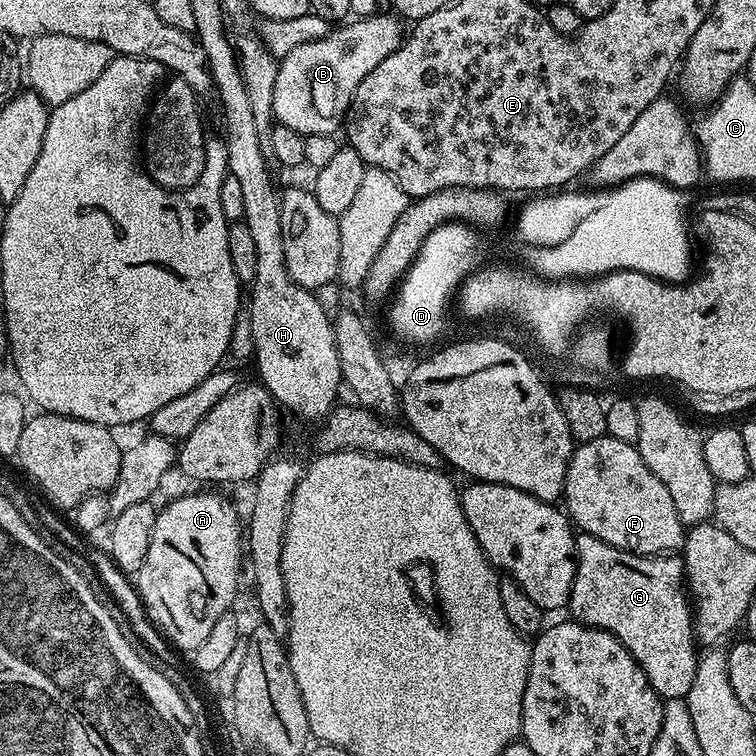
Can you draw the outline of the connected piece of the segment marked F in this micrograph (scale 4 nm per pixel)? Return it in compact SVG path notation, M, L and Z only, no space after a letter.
M613 436L575 445L566 470L562 504L568 519L583 535L598 538L623 552L659 556L685 547L686 526L678 518L678 510L674 510L674 498L658 482L654 470L642 462L636 445L618 442Z

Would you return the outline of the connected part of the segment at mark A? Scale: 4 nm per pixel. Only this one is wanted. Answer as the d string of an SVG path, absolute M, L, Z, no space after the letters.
M216 490L200 491L204 492L180 496L157 511L154 530L150 534L150 550L146 550L146 558L134 576L149 618L160 627L161 634L185 654L202 646L214 622L233 607L232 599L240 584L240 564L242 568L242 516L236 513L235 506L226 497L212 492Z

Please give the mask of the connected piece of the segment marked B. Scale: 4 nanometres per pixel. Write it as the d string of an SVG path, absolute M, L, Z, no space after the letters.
M382 10L341 23L322 39L304 42L281 57L274 82L272 115L275 121L303 136L337 133L362 79L404 43L406 24L403 17L388 12Z

